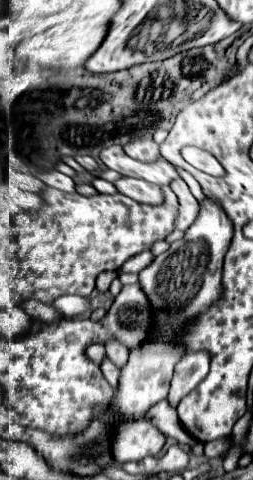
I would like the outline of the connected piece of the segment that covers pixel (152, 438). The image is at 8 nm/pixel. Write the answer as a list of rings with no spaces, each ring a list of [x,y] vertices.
[[[119,422],[113,438],[113,456],[117,462],[143,460],[145,456],[157,456],[165,446],[165,434],[151,422]]]

